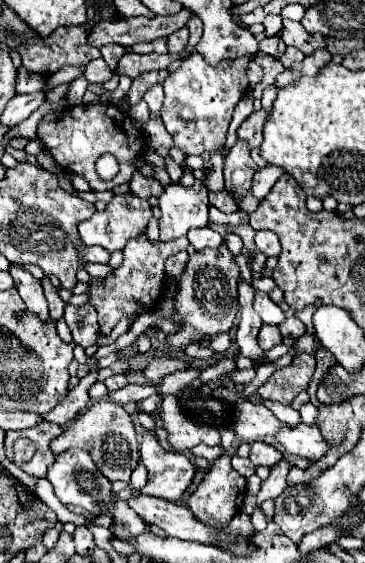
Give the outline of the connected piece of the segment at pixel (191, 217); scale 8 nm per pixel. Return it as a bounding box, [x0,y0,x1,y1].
[158,181,208,241]

